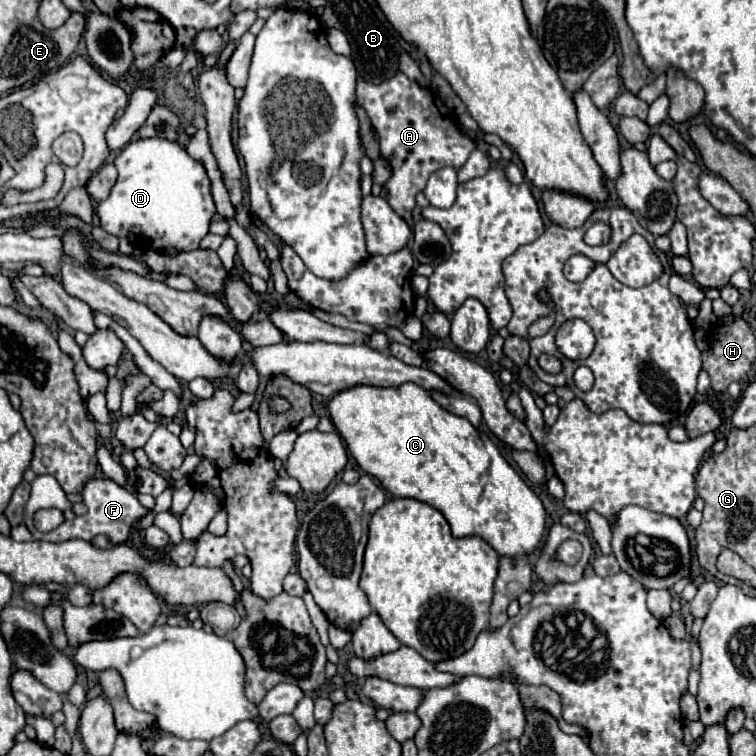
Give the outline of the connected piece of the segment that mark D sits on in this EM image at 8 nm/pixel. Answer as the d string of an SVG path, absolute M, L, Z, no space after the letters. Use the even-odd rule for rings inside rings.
M152 137L128 143L114 159L118 181L108 199L98 203L100 227L116 237L128 237L142 251L192 251L208 233L216 205L210 179L202 163L194 161L178 143Z

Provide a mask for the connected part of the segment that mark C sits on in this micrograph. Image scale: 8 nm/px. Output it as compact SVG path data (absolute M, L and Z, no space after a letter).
M404 383L398 387L358 385L334 395L328 403L328 411L356 463L376 477L394 497L410 497L432 505L442 511L454 537L480 537L500 557L510 557L514 561L520 555L536 551L546 527L546 511L538 495L510 467L484 431L476 429L468 419L442 409L426 389L416 383Z

